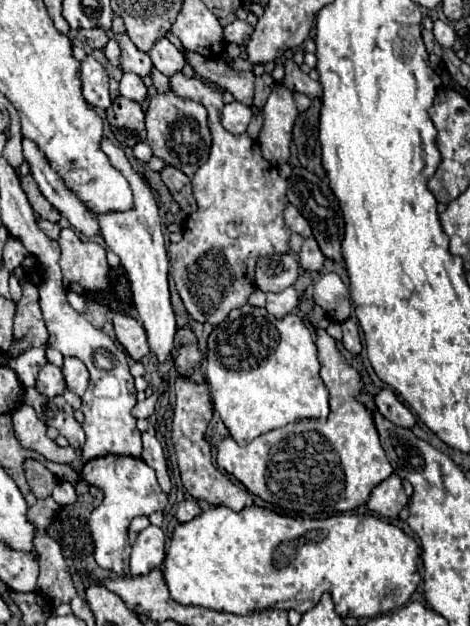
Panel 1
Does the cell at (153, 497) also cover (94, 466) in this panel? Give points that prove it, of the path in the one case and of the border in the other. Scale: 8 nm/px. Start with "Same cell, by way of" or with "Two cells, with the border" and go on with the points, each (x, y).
Same cell, by way of (138, 501)

